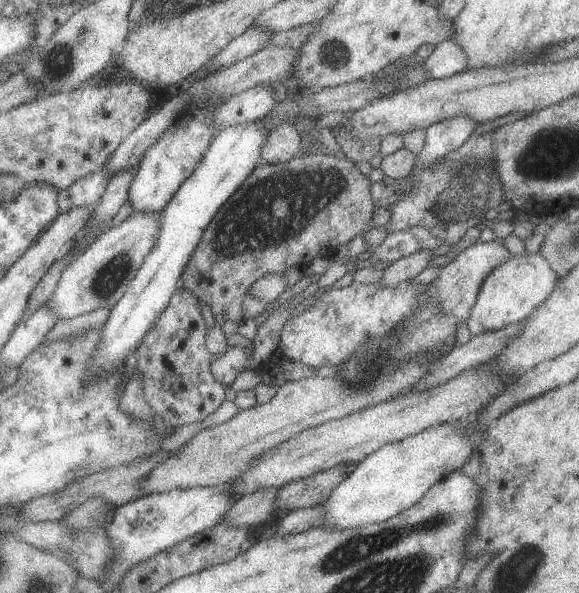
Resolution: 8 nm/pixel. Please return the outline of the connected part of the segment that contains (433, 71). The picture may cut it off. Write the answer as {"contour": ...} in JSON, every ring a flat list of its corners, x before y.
{"contour":[[445,40,436,45,425,66,433,79,449,78,470,69,467,52,454,40]]}

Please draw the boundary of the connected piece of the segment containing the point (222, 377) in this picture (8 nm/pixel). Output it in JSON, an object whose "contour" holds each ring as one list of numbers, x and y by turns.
{"contour":[[229,346,221,356,212,356,212,371,225,386,233,384,243,370,250,368,249,360,253,352,242,349,241,346]]}

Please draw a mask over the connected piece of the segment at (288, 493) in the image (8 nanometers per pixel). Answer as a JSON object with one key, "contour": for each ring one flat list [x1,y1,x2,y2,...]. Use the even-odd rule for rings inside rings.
{"contour":[[355,462,339,464,319,474,289,482,279,491,277,507,279,510,295,511,322,505,357,468,359,463]]}

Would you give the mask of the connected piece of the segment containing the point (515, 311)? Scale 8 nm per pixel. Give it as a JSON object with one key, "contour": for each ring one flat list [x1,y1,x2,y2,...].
{"contour":[[537,253,514,254,499,264,485,276,485,282,478,296,477,304,473,306,467,324,471,335,477,336,487,331,497,331,527,316,545,302,545,298,555,288,555,274,544,256]]}

